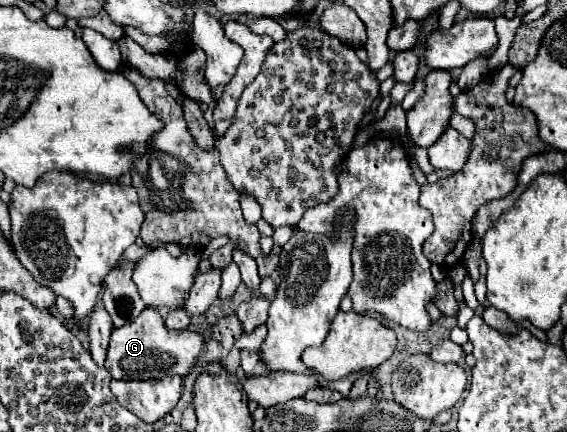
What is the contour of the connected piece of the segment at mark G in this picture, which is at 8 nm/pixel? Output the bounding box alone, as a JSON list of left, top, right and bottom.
[104,308,206,380]

